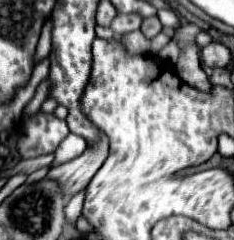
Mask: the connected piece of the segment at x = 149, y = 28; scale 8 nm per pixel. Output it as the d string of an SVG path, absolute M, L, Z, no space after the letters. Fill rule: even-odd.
M147 17L147 19L143 19L141 33L143 33L147 39L153 39L159 31L161 31L161 23L159 23L157 17Z

